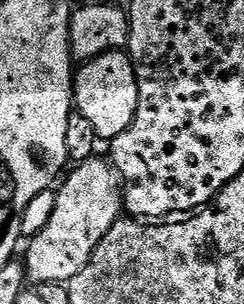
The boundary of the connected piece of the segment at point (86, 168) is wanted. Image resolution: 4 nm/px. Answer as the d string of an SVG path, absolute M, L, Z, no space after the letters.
M111 160L81 161L73 169L76 170L63 178L64 186L63 181L59 186L50 223L27 242L26 277L36 287L72 281L74 275L90 263L106 231L110 231L112 224L122 217L122 182Z

